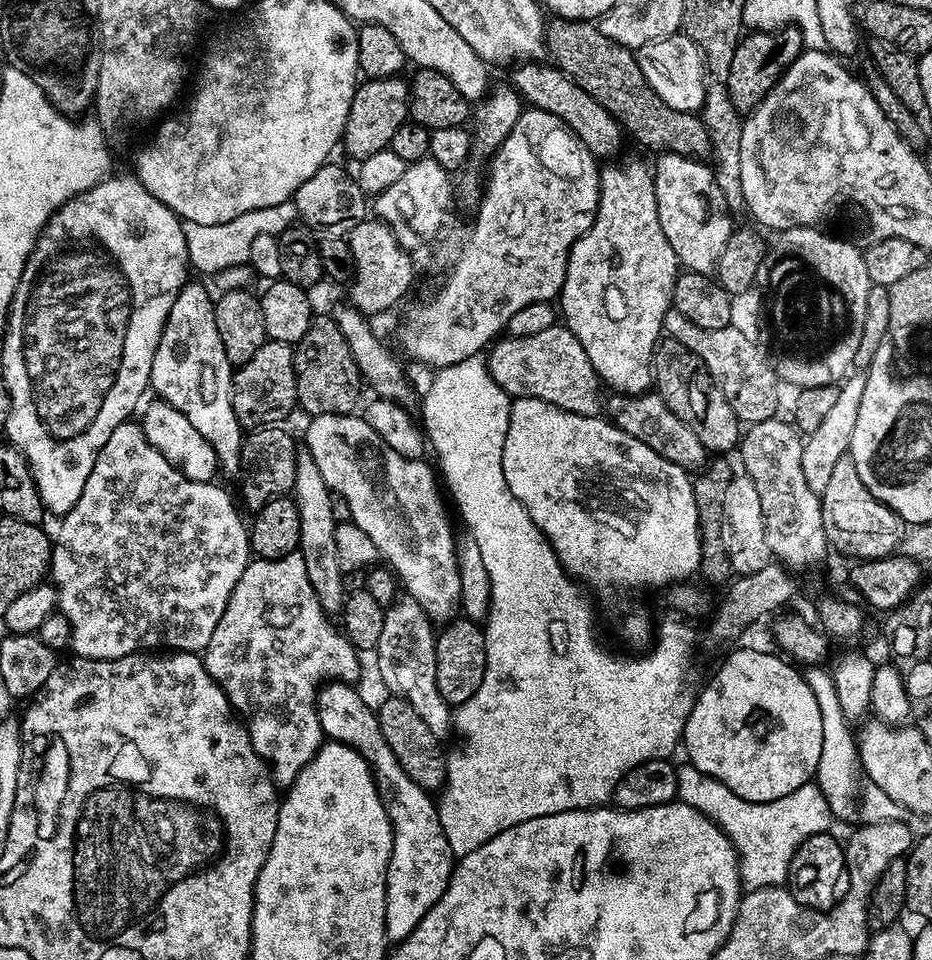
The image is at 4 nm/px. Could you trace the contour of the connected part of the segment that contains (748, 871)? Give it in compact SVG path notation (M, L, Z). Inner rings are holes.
M681 763L676 773L679 803L694 806L694 810L709 816L732 839L736 855L740 857L740 882L745 889L783 885L788 879L790 862L798 846L802 846L806 838L833 827L834 817L830 806L814 782L798 786L798 790L794 790L794 794L786 794L786 798L759 804L738 798L730 786L718 782L718 778L710 778L710 774L702 774L702 770L693 764Z

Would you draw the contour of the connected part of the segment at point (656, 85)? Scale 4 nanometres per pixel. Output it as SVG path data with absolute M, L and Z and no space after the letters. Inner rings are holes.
M677 34L658 38L654 42L646 42L646 46L635 49L636 61L642 70L642 78L650 82L654 94L666 102L666 106L674 106L674 110L699 113L704 107L706 91L706 69L704 53L690 37Z

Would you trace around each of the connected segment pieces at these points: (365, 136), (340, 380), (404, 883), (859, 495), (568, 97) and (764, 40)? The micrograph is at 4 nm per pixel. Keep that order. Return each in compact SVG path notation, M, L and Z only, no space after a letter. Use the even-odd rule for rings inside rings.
M387 76L377 80L368 78L357 87L354 98L350 102L350 114L346 118L342 148L345 148L356 162L370 158L370 154L378 154L378 150L389 147L398 126L409 123L407 79Z
M315 315L306 334L294 345L294 374L296 375L296 403L308 416L322 414L351 415L360 396L362 377L350 354L349 343L331 315Z
M329 682L316 693L316 713L320 719L320 725L325 737L337 744L349 744L372 768L372 777L376 779L376 789L380 800L384 803L384 809L388 815L388 821L392 827L392 849L390 850L390 866L386 870L386 930L385 937L389 941L399 942L406 939L412 933L414 926L426 918L430 906L442 898L446 886L452 877L454 857L450 850L450 842L446 842L446 830L442 830L440 821L440 809L437 801L432 800L429 793L418 786L406 770L402 770L402 762L394 758L394 750L386 746L386 737L382 734L382 726L376 717L377 709L372 708L355 692L353 685L348 682Z
M851 455L838 458L830 482L820 496L822 526L825 537L833 549L856 556L857 561L878 560L895 553L904 541L906 525L901 516L890 510L858 478L858 466L854 466Z
M524 62L511 69L511 87L520 93L520 99L525 105L546 110L554 114L556 119L563 120L564 125L581 140L593 156L597 158L612 158L620 148L620 143L626 140L620 123L612 117L582 86L578 86L569 78L565 72L548 62ZM513 71L513 72L512 72Z
M785 25L771 32L751 31L741 37L724 83L737 112L746 116L760 104L762 98L780 80L784 69L790 67L804 51L804 36L796 25Z

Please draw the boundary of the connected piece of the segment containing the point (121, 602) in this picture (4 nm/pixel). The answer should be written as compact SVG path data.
M125 422L120 424L106 438L106 446L96 455L94 470L90 470L90 478L86 478L86 486L82 486L82 498L59 521L60 533L54 536L52 546L52 562L50 580L56 587L59 600L58 610L70 622L72 627L71 651L81 660L113 660L123 656L135 656L149 650L171 650L173 652L203 653L210 638L214 634L214 626L218 626L218 618L226 610L226 602L230 602L230 594L234 594L234 586L238 586L238 578L242 578L242 570L246 570L250 559L250 528L236 510L237 501L216 482L194 482L186 478L150 442L146 442L146 434L139 423Z

